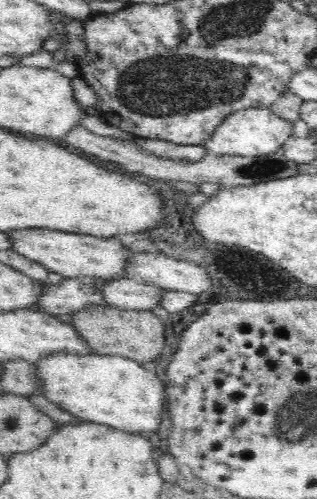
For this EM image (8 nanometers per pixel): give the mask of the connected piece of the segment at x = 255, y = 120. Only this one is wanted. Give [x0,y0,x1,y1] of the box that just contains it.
[206,108,295,156]

